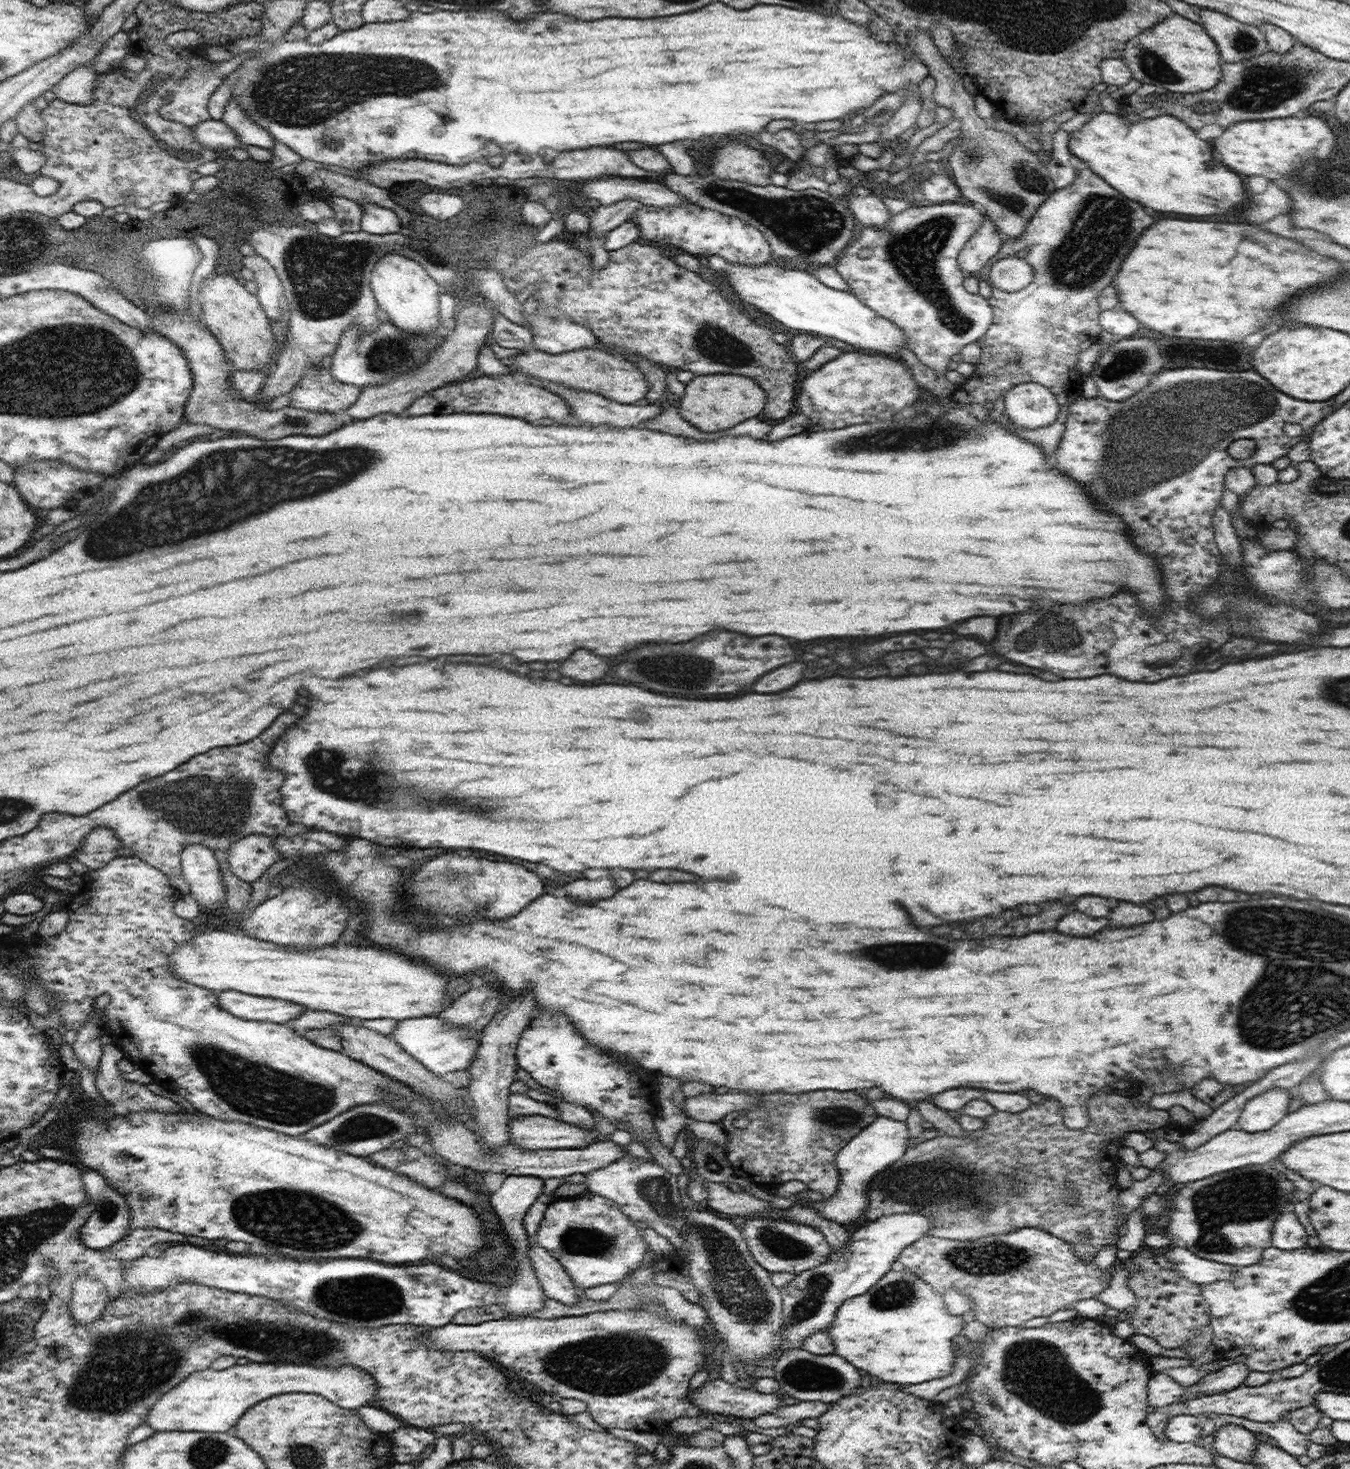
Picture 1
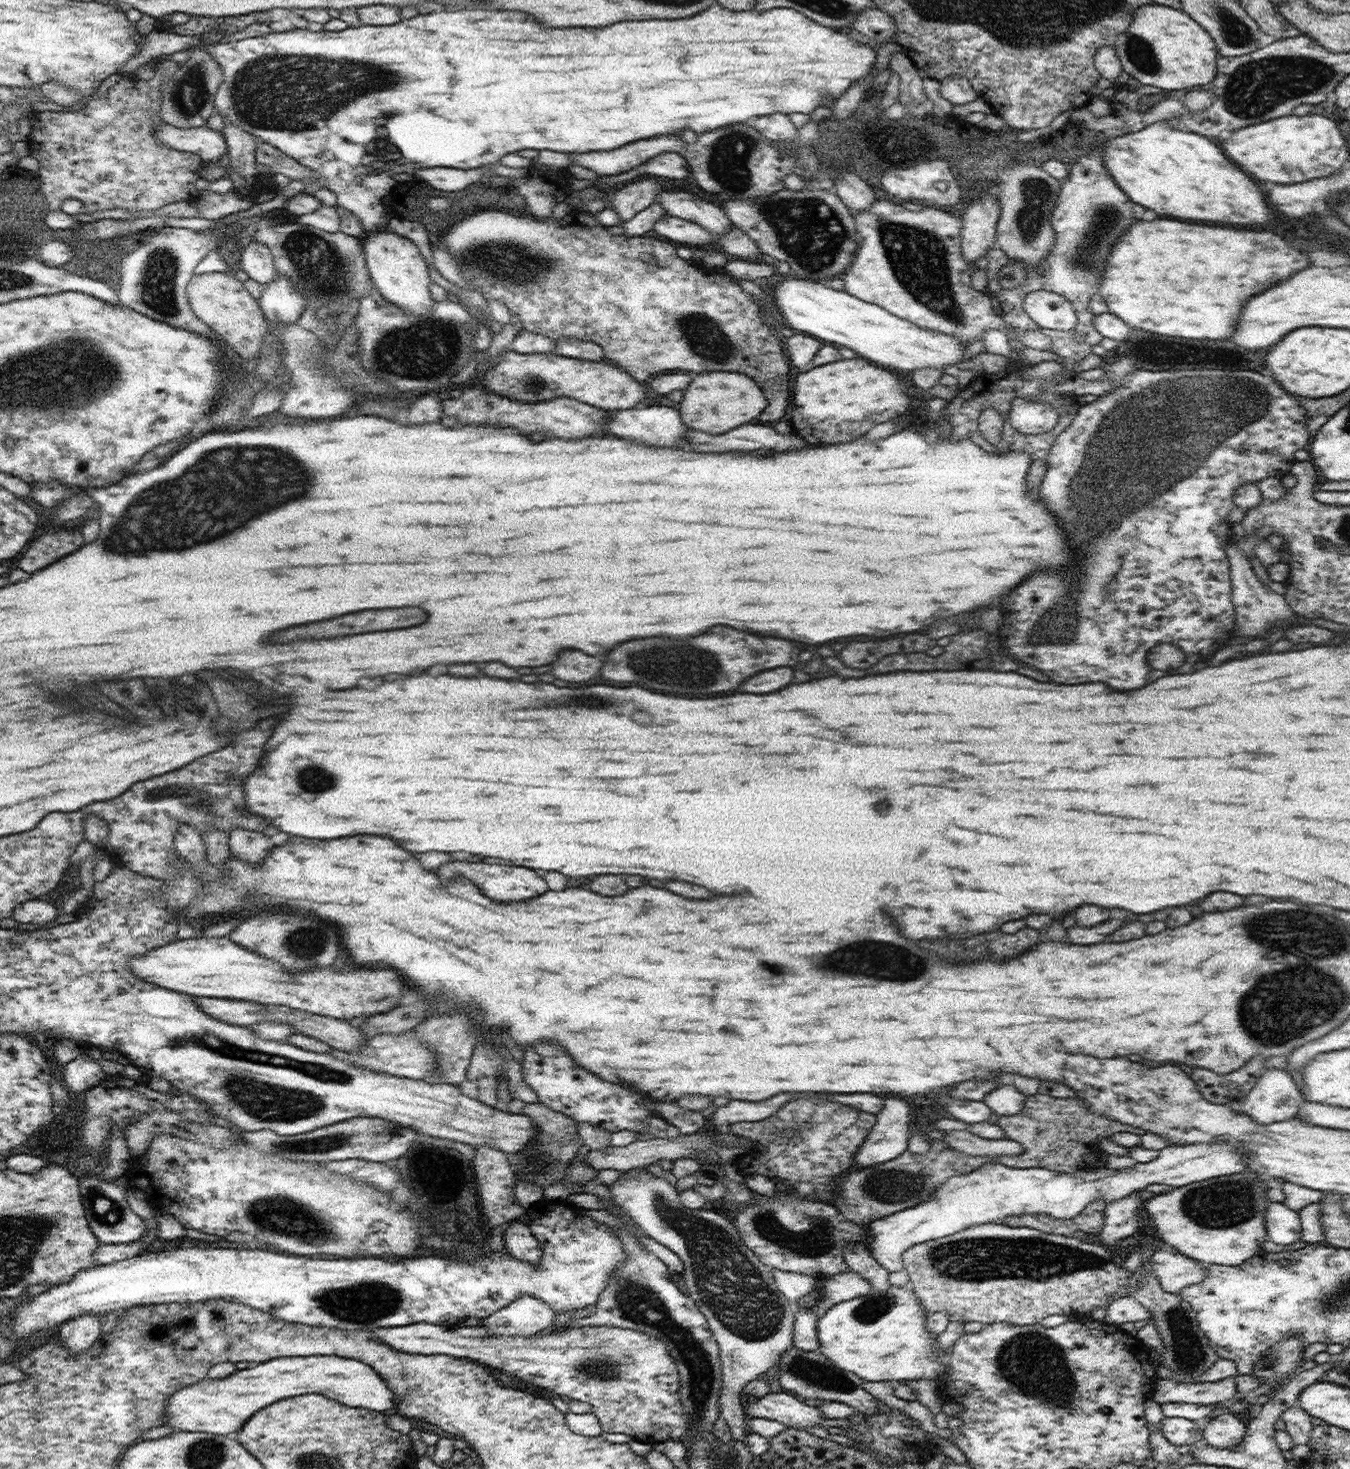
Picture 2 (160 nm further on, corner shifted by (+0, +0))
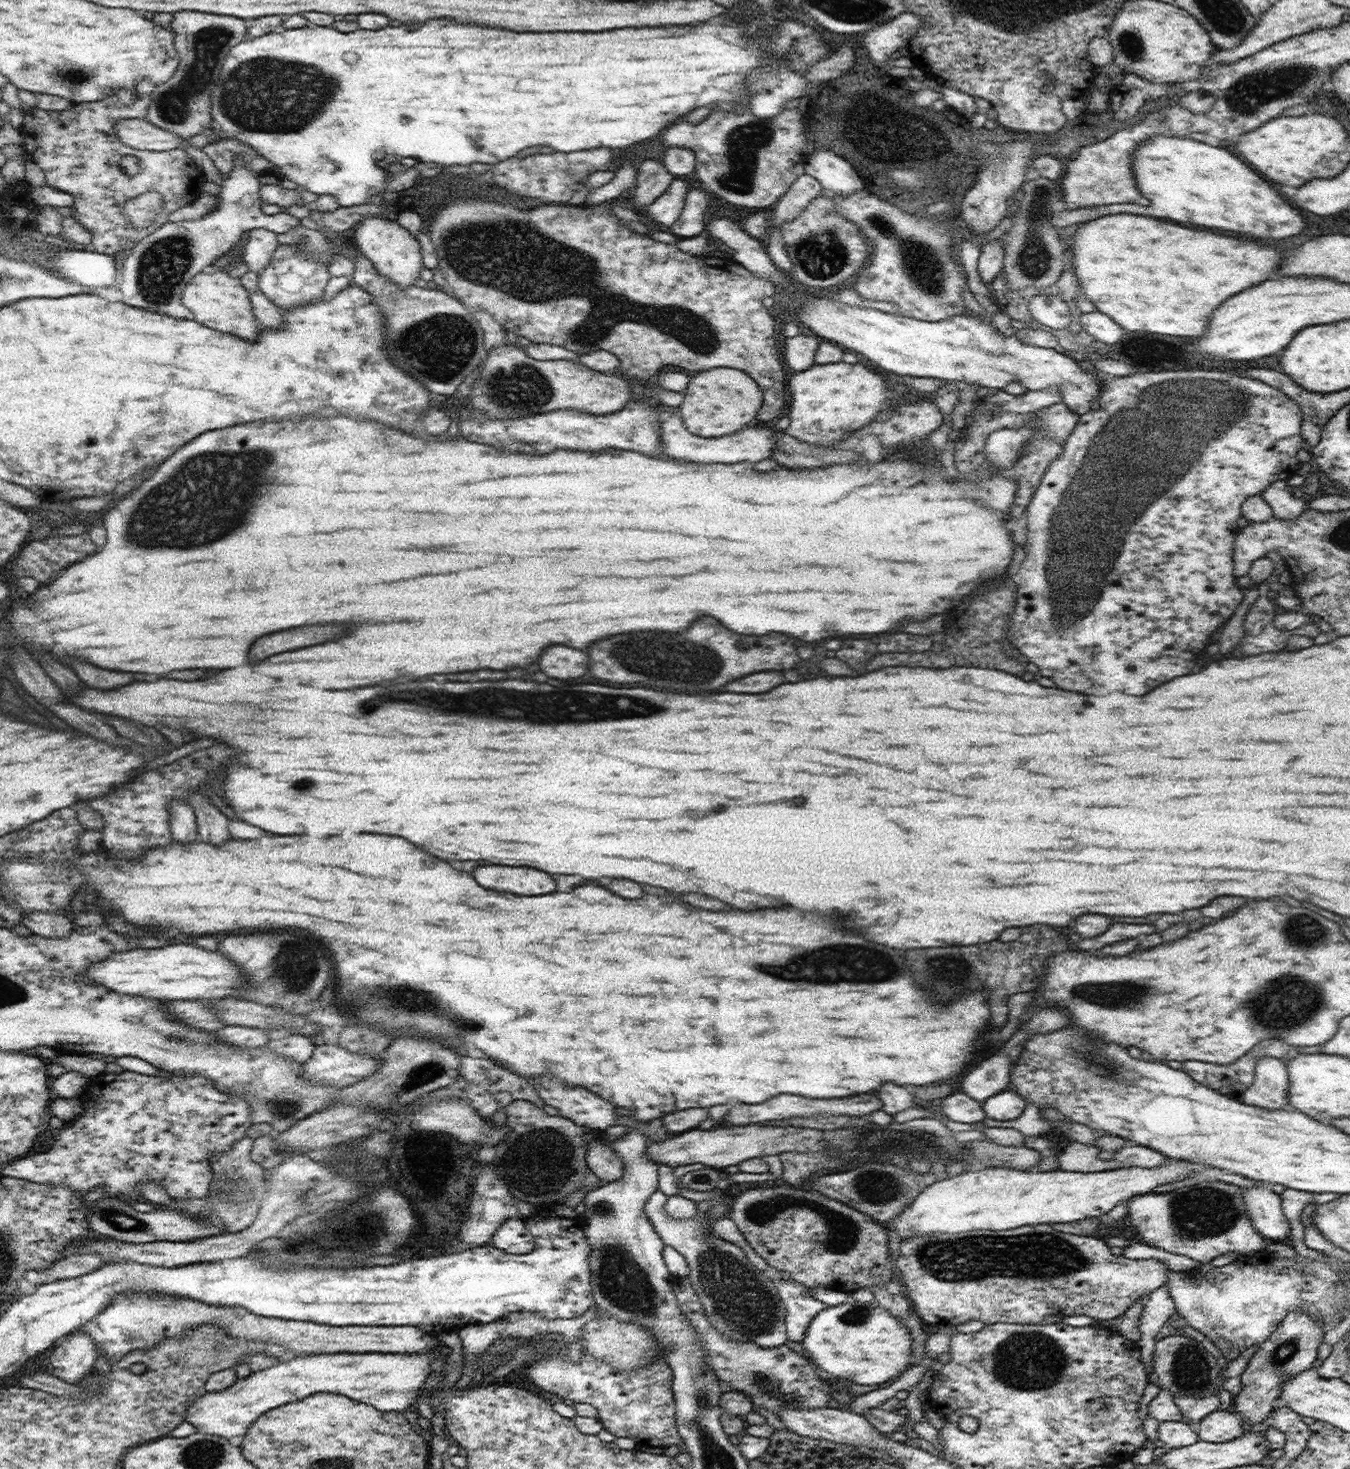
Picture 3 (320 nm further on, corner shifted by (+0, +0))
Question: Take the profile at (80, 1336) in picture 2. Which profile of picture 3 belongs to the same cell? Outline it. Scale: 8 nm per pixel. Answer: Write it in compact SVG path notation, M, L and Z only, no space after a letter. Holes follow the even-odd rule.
M70 1332L56 1344L56 1348L46 1360L46 1370L68 1384L81 1384L97 1359L96 1345L87 1332Z

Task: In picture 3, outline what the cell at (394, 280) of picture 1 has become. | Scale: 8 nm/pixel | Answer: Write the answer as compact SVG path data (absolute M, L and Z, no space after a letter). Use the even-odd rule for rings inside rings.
M369 216L360 222L353 241L357 250L374 263L375 269L388 280L406 288L412 286L420 276L423 266L421 246L415 236L396 220L386 217Z

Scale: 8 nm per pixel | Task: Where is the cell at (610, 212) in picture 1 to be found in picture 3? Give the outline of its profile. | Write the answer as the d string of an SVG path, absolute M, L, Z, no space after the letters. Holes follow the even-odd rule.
M643 158L637 170L636 187L634 188L633 198L636 199L636 204L638 206L652 204L666 190L669 190L674 179L675 176L668 172L659 158Z

